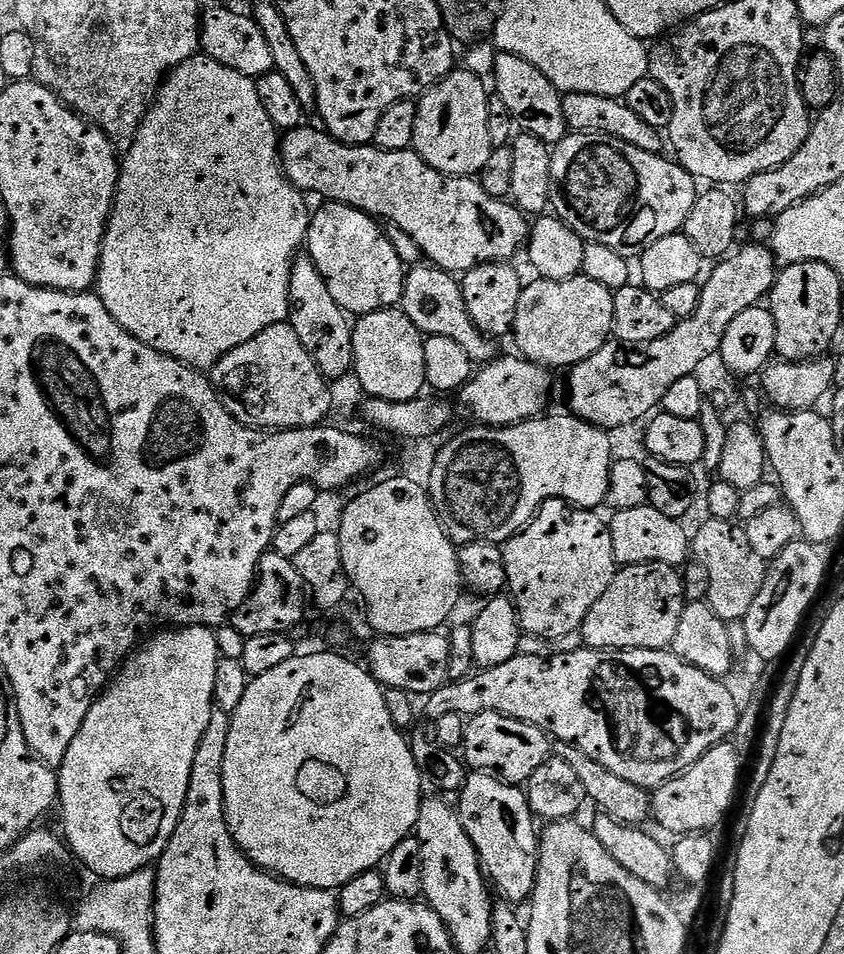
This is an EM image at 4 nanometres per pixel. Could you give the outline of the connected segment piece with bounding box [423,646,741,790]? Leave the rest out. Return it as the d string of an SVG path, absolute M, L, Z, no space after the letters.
M587 646L574 650L573 652L559 652L556 656L522 656L517 654L510 658L510 662L502 662L502 666L494 666L469 674L464 679L444 684L438 690L428 693L423 701L424 712L429 721L434 722L442 718L442 714L459 714L465 718L471 718L478 714L497 712L503 716L509 716L515 720L521 720L527 724L533 724L567 744L578 746L585 754L590 754L594 762L606 766L610 774L618 774L618 778L626 778L626 782L634 782L634 786L645 790L655 790L667 780L673 780L690 766L702 758L716 744L725 743L736 731L741 709L734 704L733 695L730 694L729 685L721 677L706 674L706 670L698 670L698 666L690 666L682 658L678 658L671 650L659 648L658 650L642 650L641 648L621 648L619 650L605 650L602 648L589 648Z

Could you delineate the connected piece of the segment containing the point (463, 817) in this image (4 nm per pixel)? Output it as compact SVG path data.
M472 772L464 787L458 793L458 811L460 821L480 856L480 867L483 868L485 877L494 885L495 891L501 892L503 899L513 906L531 901L532 891L538 878L538 858L540 857L540 832L538 821L533 816L528 805L528 794L523 787L508 784L490 772Z

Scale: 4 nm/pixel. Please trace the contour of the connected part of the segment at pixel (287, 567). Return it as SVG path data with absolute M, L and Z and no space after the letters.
M269 550L260 560L258 575L252 585L252 593L238 606L230 624L245 637L258 634L289 633L291 628L306 620L304 607L309 607L310 597L302 574L298 574L295 563L282 554Z

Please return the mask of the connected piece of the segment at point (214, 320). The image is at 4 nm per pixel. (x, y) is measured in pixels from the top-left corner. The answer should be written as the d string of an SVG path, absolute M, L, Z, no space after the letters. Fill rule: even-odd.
M203 54L182 62L165 76L152 107L136 131L134 142L126 150L125 156L128 157L123 157L116 202L104 232L104 244L100 248L100 273L96 275L94 288L118 326L125 328L146 346L173 356L183 364L197 370L211 370L223 356L230 354L230 350L238 350L238 346L250 342L250 338L258 338L262 330L287 321L290 270L293 260L308 239L310 207L304 201L307 200L305 193L294 187L284 173L284 166L280 163L280 141L274 122L270 122L270 114L266 114L266 106L262 106L262 98L258 98L253 77L230 70L222 66L222 62L214 62Z

